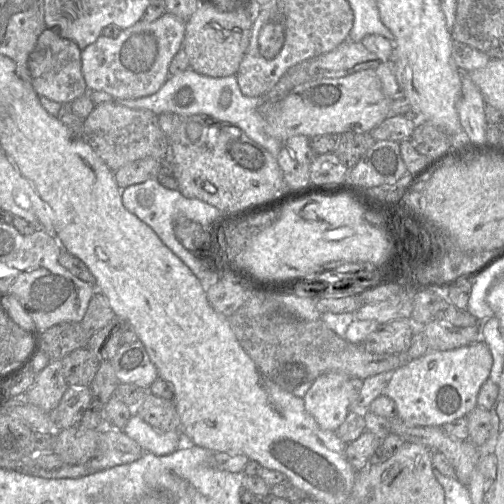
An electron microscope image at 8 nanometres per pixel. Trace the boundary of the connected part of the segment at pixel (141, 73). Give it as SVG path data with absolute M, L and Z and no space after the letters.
M165 13L153 22L138 21L124 29L115 39L100 36L97 41L81 52L82 74L89 91L103 91L118 99L137 99L156 93L169 77L169 64L182 49L186 22Z

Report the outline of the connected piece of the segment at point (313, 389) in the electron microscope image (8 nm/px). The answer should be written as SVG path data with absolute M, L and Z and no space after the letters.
M327 372L317 377L304 396L306 411L323 430L336 432L350 412L350 377Z

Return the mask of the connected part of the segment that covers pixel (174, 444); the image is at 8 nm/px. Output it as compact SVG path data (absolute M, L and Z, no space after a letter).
M135 413L123 432L134 440L144 452L159 456L171 454L185 443L180 430L158 433Z

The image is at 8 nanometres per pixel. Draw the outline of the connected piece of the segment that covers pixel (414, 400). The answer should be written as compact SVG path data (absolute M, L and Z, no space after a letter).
M483 340L452 350L430 350L421 357L392 371L384 394L395 402L398 411L397 417L406 424L417 427L442 427L458 418L466 417L477 407L479 390L488 380L492 365L492 354Z

